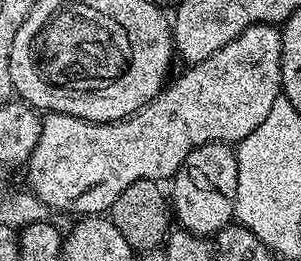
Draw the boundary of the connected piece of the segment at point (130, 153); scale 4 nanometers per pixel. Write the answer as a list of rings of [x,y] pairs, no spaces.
[[[255,24],[240,33],[235,40],[227,43],[226,47],[221,47],[219,51],[211,55],[210,58],[200,61],[199,64],[186,68],[185,73],[176,79],[176,77],[162,90],[161,94],[147,104],[138,113],[133,113],[129,117],[125,117],[122,121],[108,121],[106,125],[100,125],[97,121],[84,121],[75,115],[67,115],[66,113],[50,113],[46,112],[41,119],[41,134],[39,135],[39,143],[35,147],[35,151],[29,157],[27,162],[27,170],[29,169],[29,185],[28,188],[33,192],[50,211],[63,213],[65,211],[76,210],[79,215],[101,215],[104,214],[115,203],[115,199],[123,191],[127,191],[127,187],[131,187],[131,183],[136,181],[155,181],[160,182],[172,178],[177,172],[179,166],[183,164],[187,155],[192,149],[206,145],[207,142],[223,141],[225,144],[236,144],[243,140],[249,133],[253,133],[261,123],[269,115],[273,103],[282,94],[282,32],[273,25]]]

